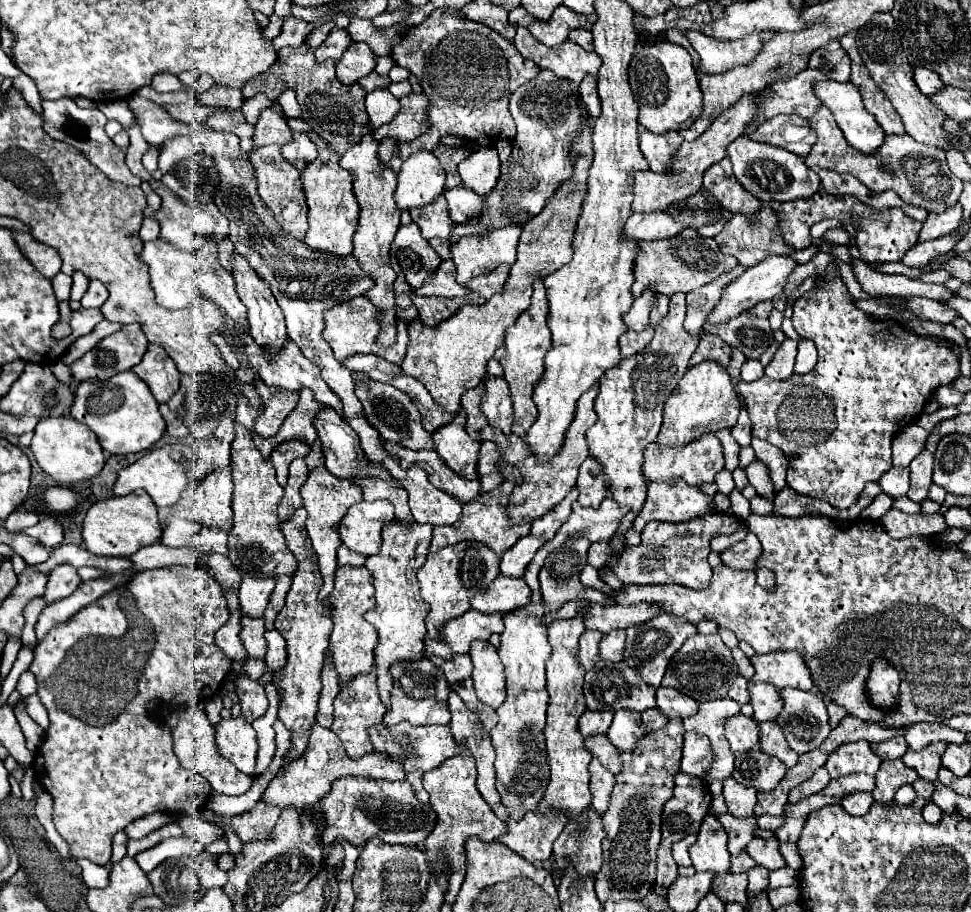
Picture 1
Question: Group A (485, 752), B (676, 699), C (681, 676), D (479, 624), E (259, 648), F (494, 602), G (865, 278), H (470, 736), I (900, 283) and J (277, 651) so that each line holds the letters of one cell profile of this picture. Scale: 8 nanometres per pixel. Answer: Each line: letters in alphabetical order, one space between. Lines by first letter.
A H
B
C
D
E
F
G I
J

